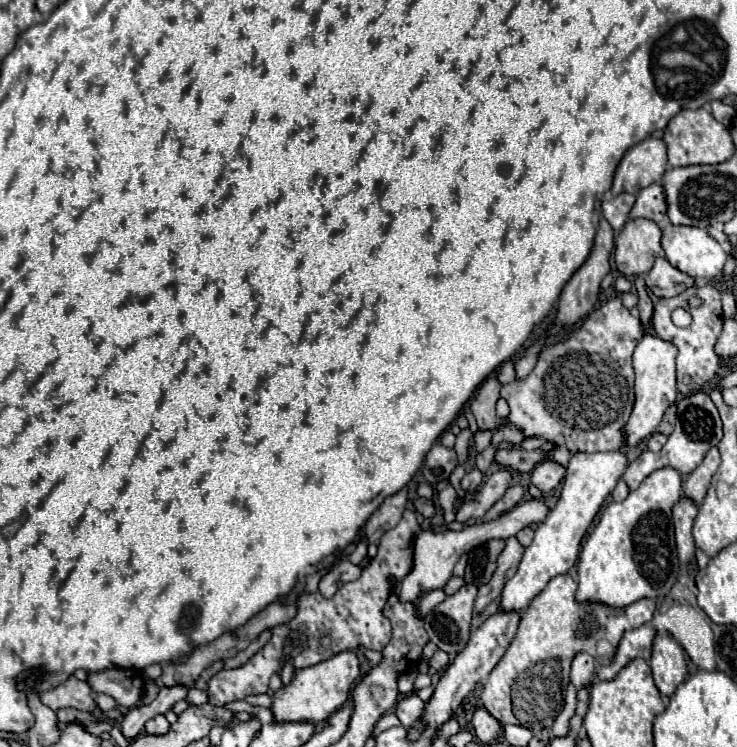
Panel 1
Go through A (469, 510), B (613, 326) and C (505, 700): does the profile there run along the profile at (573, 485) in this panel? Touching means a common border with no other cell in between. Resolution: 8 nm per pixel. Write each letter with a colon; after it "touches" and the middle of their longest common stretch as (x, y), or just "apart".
A: apart
B: touches (596, 451)
C: touches (543, 589)

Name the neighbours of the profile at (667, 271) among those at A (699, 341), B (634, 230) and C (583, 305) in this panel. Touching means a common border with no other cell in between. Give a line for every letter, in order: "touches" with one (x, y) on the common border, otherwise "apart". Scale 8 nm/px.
A: touches (675, 295)
B: touches (652, 264)
C: apart

